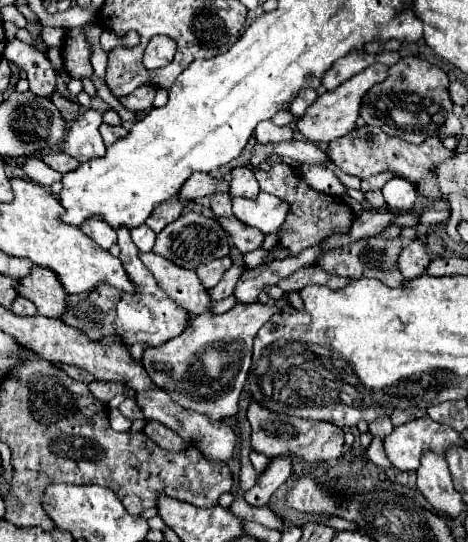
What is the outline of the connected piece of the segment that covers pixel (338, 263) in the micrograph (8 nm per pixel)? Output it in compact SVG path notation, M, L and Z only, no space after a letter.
M380 235L362 237L360 241L356 241L352 245L344 245L340 249L324 249L320 253L320 257L316 259L316 265L332 275L340 275L340 277L348 277L348 279L370 277L370 279L378 279L390 287L400 287L404 281L404 277L400 275L400 271L396 267L400 251L402 251L400 237L396 237L396 239L386 239Z

